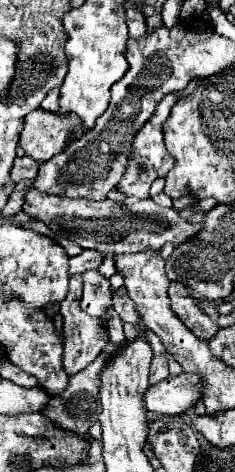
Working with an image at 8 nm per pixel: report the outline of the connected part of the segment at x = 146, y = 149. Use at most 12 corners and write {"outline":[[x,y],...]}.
{"outline":[[168,94],[136,134],[132,160],[118,190],[150,198],[150,184],[174,166],[164,146],[164,122],[176,98]]}

